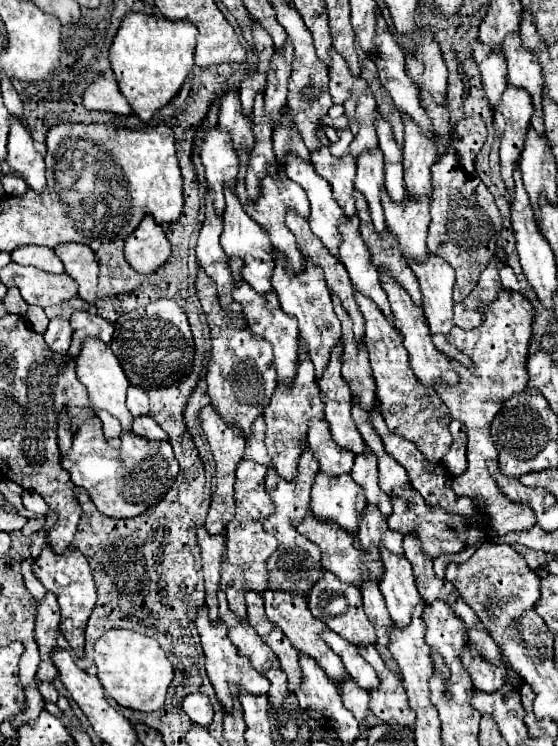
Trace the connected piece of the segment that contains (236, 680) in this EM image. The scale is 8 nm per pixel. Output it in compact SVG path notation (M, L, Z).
M201 608L199 614L197 614L197 620L195 620L195 628L201 636L201 644L203 644L203 652L205 652L205 668L207 668L207 676L215 688L215 696L217 700L221 702L223 710L225 712L231 712L233 710L233 702L237 696L233 696L231 688L237 688L237 692L241 690L253 690L253 692L261 692L261 688L255 688L257 686L257 670L249 664L249 660L241 658L237 648L233 646L233 642L229 640L227 636L227 628L225 624L221 622L211 622L207 618L207 608Z

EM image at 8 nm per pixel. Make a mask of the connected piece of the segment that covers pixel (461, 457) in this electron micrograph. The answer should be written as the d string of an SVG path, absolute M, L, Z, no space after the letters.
M453 420L451 426L449 426L449 430L451 430L451 436L453 436L453 444L451 444L449 452L443 456L441 464L447 468L447 472L449 472L451 476L459 476L459 474L463 474L467 468L466 428L461 422Z

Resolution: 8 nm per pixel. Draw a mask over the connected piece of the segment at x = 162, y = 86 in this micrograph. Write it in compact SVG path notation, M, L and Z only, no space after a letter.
M135 12L123 18L111 44L109 60L121 94L143 122L149 122L155 110L167 106L169 100L173 100L173 96L181 90L181 84L185 84L195 64L195 36L197 28L189 22L171 22Z

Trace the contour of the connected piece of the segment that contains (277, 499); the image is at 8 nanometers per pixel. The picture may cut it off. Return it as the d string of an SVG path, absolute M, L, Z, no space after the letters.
M305 450L299 458L297 480L287 482L281 476L277 476L275 470L269 470L265 476L265 488L275 506L273 514L269 514L265 518L265 532L273 534L279 542L277 552L273 552L273 556L269 556L269 560L267 560L267 572L269 572L267 590L283 590L283 592L295 592L297 596L307 596L311 592L313 584L317 584L317 580L321 580L321 572L325 572L321 566L321 550L317 548L317 544L313 544L311 540L301 536L293 524L293 522L305 520L305 516L311 510L309 496L311 496L311 486L313 486L317 472L319 472L317 460L311 456L309 450Z

